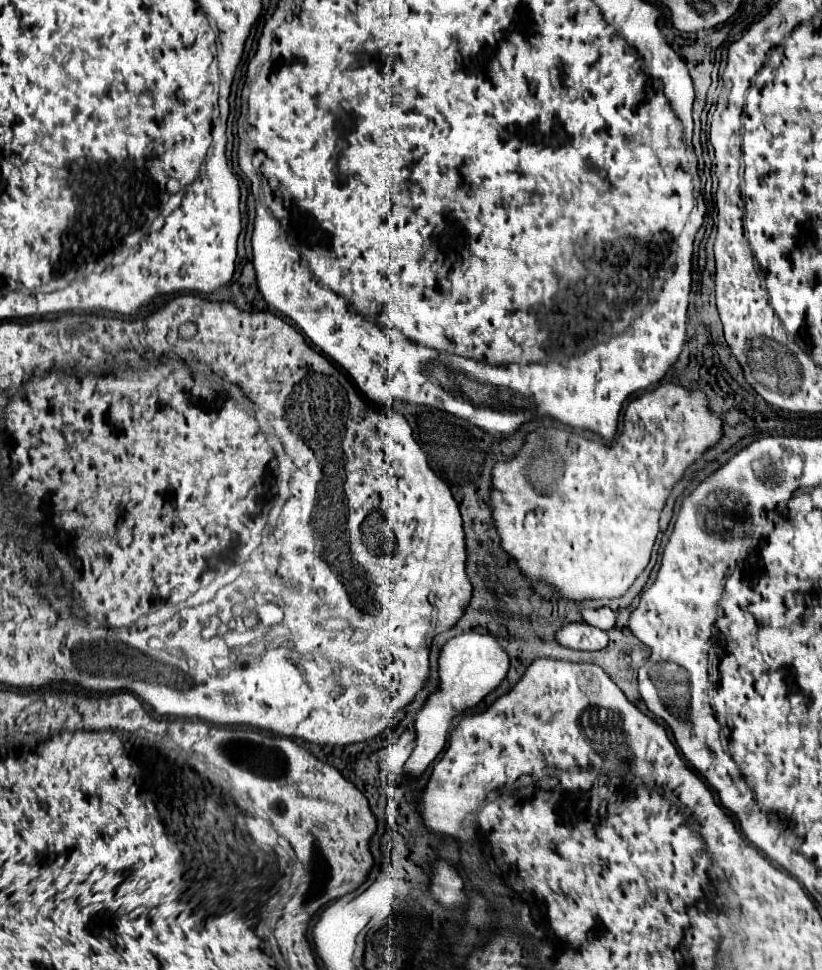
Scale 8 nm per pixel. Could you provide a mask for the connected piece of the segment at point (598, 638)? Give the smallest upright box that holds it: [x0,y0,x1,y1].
[556,622,608,651]

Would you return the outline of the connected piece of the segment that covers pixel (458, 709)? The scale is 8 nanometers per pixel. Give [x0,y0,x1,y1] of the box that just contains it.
[402,634,508,782]

